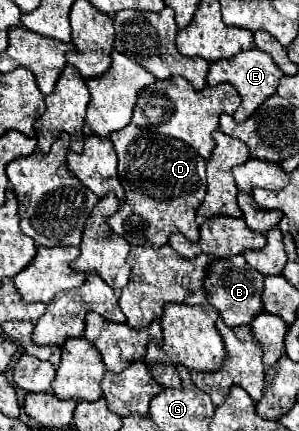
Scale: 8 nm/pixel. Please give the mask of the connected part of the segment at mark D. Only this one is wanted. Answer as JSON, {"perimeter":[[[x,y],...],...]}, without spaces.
{"perimeter":[[[134,123],[126,125],[122,131],[110,135],[114,151],[118,155],[118,175],[120,183],[126,191],[126,199],[120,203],[118,211],[108,219],[112,231],[122,235],[130,245],[146,245],[150,241],[152,247],[162,247],[168,243],[172,233],[182,233],[190,241],[200,237],[200,229],[196,223],[196,209],[206,193],[206,161],[184,141],[136,127]]]}

